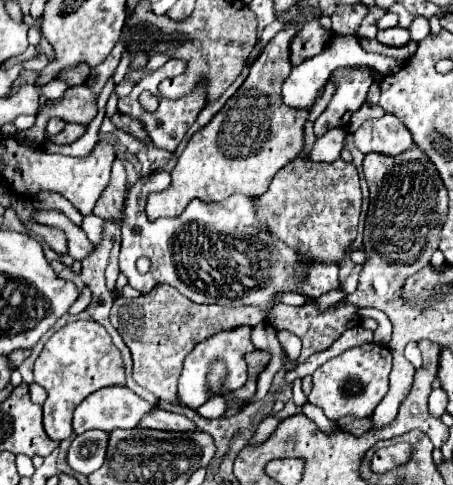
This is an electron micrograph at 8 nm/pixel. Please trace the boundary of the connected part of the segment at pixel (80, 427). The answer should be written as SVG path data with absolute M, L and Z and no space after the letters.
M108 386L88 396L74 412L74 434L86 430L136 428L140 418L152 410L152 404L136 396L128 386Z

